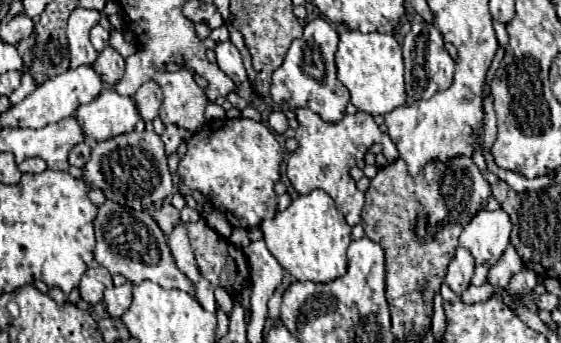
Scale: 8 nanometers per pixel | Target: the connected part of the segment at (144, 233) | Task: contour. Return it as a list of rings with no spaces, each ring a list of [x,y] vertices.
[[[106,200],[102,206],[98,206],[94,232],[96,232],[94,258],[110,274],[122,274],[132,284],[152,280],[162,288],[178,288],[194,296],[192,282],[176,268],[176,262],[166,244],[166,236],[148,212],[132,210],[128,206],[120,206],[112,200]]]

